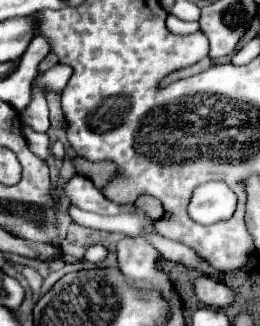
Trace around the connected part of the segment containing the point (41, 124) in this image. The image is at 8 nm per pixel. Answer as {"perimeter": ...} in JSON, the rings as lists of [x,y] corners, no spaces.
{"perimeter":[[[31,87],[31,103],[25,107],[25,111],[21,113],[23,121],[37,133],[45,133],[49,129],[49,109],[47,109],[47,101],[45,101],[45,93],[35,87]]]}

